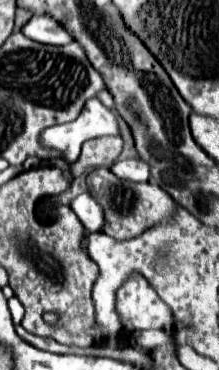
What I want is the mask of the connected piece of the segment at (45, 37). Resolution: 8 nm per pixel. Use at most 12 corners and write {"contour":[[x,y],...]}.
{"contour":[[32,16],[22,34],[40,44],[74,42],[52,16]]}

